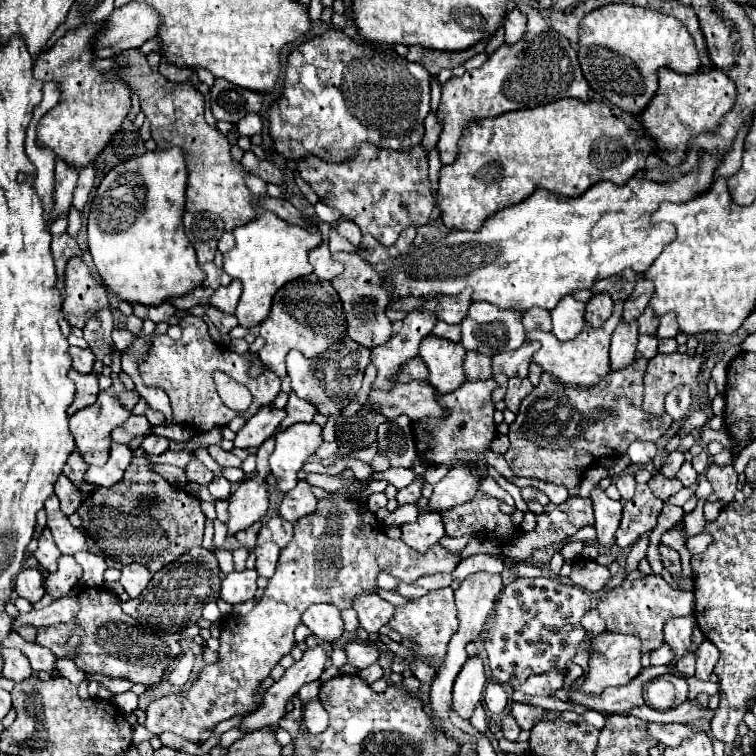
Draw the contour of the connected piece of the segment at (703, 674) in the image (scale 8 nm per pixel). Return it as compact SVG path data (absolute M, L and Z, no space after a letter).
M704 640L700 644L700 648L695 652L696 658L696 672L695 676L698 680L707 681L718 662L718 648L710 642L710 640Z

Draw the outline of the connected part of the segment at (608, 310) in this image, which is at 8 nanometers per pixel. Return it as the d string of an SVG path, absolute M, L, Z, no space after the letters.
M596 294L596 298L592 298L588 304L586 304L586 322L594 328L602 326L610 314L612 314L612 308L614 308L614 302L610 296L604 296L604 294Z

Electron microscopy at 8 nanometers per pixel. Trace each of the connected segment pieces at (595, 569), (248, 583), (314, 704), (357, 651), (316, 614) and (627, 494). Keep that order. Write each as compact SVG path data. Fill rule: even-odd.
M576 558L570 578L572 578L572 582L576 586L586 588L590 592L596 592L596 590L600 590L600 588L606 586L606 582L610 578L610 572L608 572L606 566L600 566L596 562L592 562L592 560Z
M244 570L244 572L230 572L224 580L222 580L222 590L220 590L220 598L228 604L240 604L246 602L250 598L254 598L256 592L256 578L258 572L256 570Z
M314 698L308 702L302 702L302 720L310 734L320 734L328 726L328 712L320 704L320 700Z
M352 640L352 642L346 642L344 644L344 652L348 656L348 664L354 666L356 670L362 670L370 664L374 664L380 656L380 652L368 644L368 642L358 642L358 640Z
M312 604L302 614L302 622L322 642L334 642L344 632L340 610L338 608L332 608L332 604Z
M622 474L616 478L616 486L618 486L618 492L622 494L622 500L630 500L634 496L634 476L632 474Z

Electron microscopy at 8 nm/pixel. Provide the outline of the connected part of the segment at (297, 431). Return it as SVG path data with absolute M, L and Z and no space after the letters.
M294 424L292 428L286 428L276 434L276 450L270 456L270 470L276 476L278 490L288 492L298 482L298 472L304 466L304 462L314 454L314 450L322 444L322 428L318 424Z

